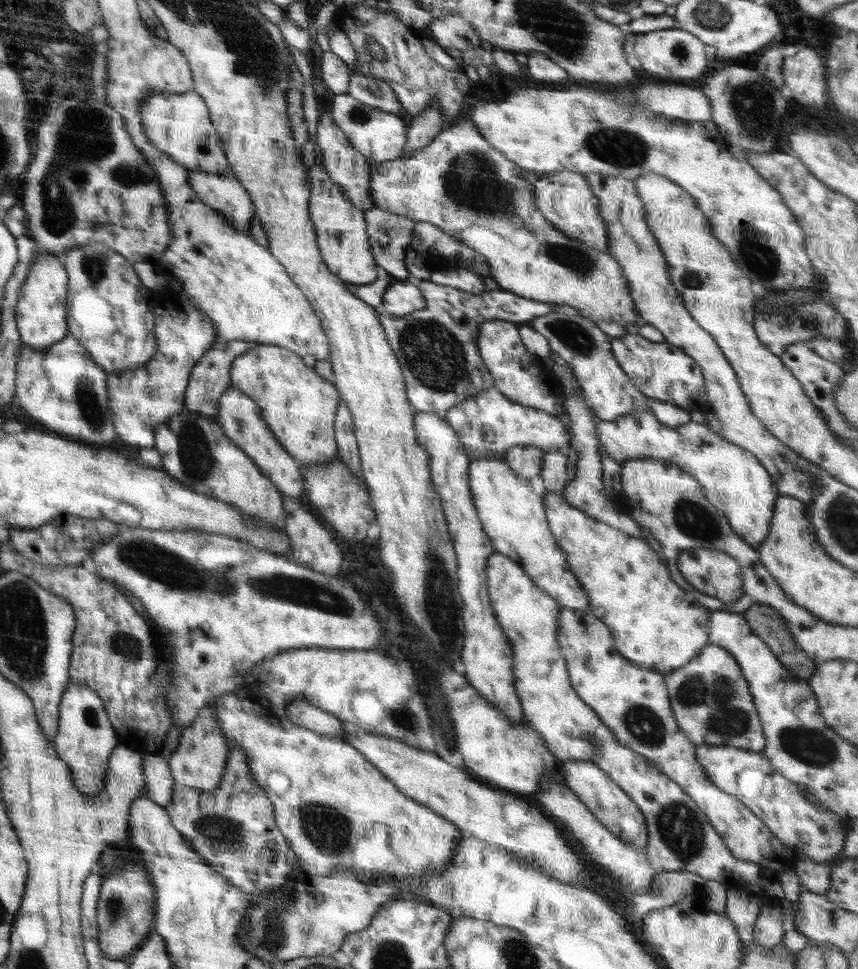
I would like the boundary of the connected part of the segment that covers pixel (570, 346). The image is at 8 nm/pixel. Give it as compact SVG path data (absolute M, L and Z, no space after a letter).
M572 307L554 308L546 316L532 318L528 322L549 342L549 348L562 357L570 366L573 376L583 392L584 401L593 410L599 422L609 422L636 411L652 411L660 423L669 428L678 428L691 421L690 413L678 405L650 398L630 382L614 357L610 337L596 322L578 314Z

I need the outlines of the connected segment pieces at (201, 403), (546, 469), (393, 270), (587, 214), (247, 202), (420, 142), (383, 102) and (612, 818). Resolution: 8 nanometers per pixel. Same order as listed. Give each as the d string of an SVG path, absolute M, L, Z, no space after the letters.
M218 341L215 342L206 354L198 361L198 364L190 370L188 388L184 398L184 409L189 412L200 413L207 418L215 419L220 406L220 396L231 387L230 369L232 361L240 356L240 353L254 347L256 343L249 341Z
M550 451L539 461L538 475L542 478L547 492L554 492L563 495L566 485L568 485L568 475L566 471L566 451Z
M378 207L364 211L370 250L382 273L402 282L409 278L406 250L411 248L416 221Z
M570 171L547 173L541 175L533 185L536 207L552 225L568 237L608 253L609 232L606 221L600 217L600 199L592 193L584 175Z
M190 171L188 183L204 204L222 213L228 225L237 231L249 232L251 219L256 215L255 206L251 195L236 177Z
M437 103L428 106L422 110L418 116L414 116L408 126L408 135L406 135L406 145L399 158L410 158L422 148L432 144L432 140L440 134L445 128L444 118L440 114L440 108Z
M356 71L350 76L348 94L360 100L360 103L368 104L384 112L398 114L402 110L388 82L374 76L366 76L361 72Z
M570 760L563 763L566 771L565 785L614 836L618 836L626 844L632 844L638 852L644 853L648 846L648 829L646 819L638 805L596 764L584 760Z

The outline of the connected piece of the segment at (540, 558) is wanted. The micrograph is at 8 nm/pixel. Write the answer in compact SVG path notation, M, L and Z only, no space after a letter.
M478 459L470 464L468 482L478 518L494 549L522 566L527 576L561 606L589 612L590 597L570 570L566 553L550 532L543 498L533 492L529 481L513 472L502 460Z

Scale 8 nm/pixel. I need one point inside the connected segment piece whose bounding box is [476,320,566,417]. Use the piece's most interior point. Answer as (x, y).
(523, 377)

